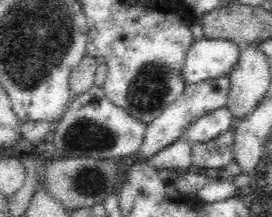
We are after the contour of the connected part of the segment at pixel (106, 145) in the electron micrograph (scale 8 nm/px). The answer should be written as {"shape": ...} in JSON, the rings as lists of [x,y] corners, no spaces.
{"shape":[[[93,85],[89,90],[74,96],[65,114],[59,118],[52,130],[57,158],[80,158],[81,156],[97,159],[123,159],[126,156],[137,155],[139,145],[144,140],[145,123],[133,119],[127,111],[111,103],[105,96],[102,86]]]}

